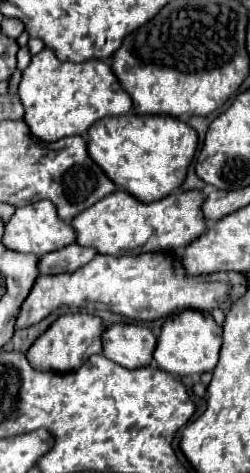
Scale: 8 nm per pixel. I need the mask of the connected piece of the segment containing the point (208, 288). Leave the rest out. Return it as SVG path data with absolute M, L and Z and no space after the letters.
M144 253L144 255L96 255L86 267L76 273L60 275L40 275L34 289L30 289L22 309L18 313L16 327L30 327L48 317L60 306L86 307L90 303L102 303L112 313L122 317L130 317L136 321L156 321L160 317L168 317L176 309L196 309L208 311L214 307L214 299L222 305L230 295L230 285L222 279L226 275L202 275L202 277L186 277L182 273L182 265L172 265L174 259L164 253Z

